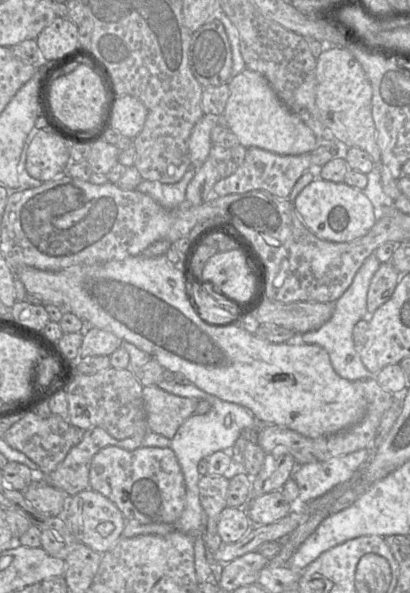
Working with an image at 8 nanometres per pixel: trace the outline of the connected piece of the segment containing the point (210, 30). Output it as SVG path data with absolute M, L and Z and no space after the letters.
M218 18L210 19L192 33L189 67L204 88L230 80L232 51L225 28Z

